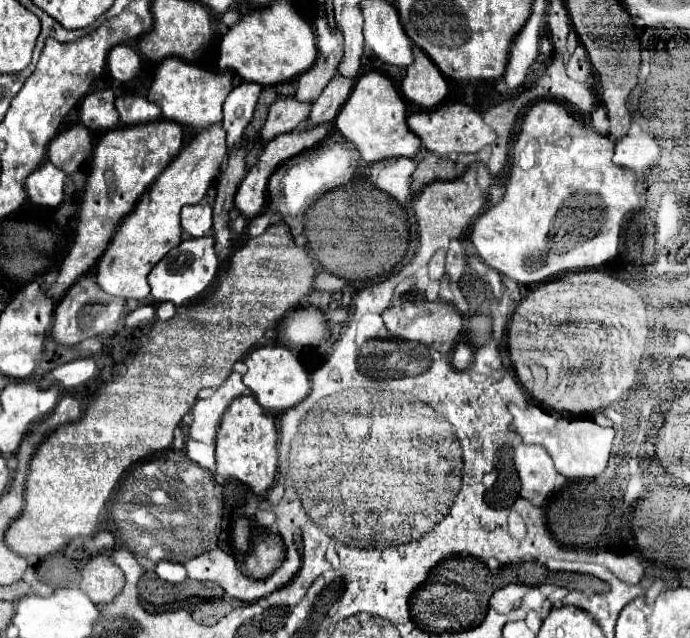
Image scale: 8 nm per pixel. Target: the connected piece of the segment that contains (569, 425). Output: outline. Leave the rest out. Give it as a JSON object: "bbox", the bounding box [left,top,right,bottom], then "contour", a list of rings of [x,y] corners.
{"bbox":[509,405,615,479],"contour":[[[509,405],[509,411],[513,415],[511,431],[517,433],[523,443],[543,445],[555,461],[555,469],[567,479],[593,479],[605,471],[611,457],[611,443],[615,437],[615,431],[611,427],[601,427],[591,419],[549,415],[537,405],[527,405],[525,409]]]}

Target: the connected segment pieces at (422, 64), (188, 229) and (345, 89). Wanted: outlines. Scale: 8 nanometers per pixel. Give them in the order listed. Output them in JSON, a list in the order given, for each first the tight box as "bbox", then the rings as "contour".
[{"bbox":[401,47,447,109],"contour":[[[413,47],[413,63],[401,83],[401,93],[423,109],[433,109],[447,95],[447,79],[421,49]]]},{"bbox":[181,205,213,237],"contour":[[[189,205],[181,211],[181,227],[189,237],[203,237],[211,233],[213,215],[209,205]]]},{"bbox":[307,73,353,127],"contour":[[[335,73],[335,77],[329,81],[329,85],[323,89],[319,99],[313,103],[307,127],[319,125],[319,123],[331,123],[341,109],[341,105],[349,99],[349,93],[353,89],[353,79],[341,77]]]}]

